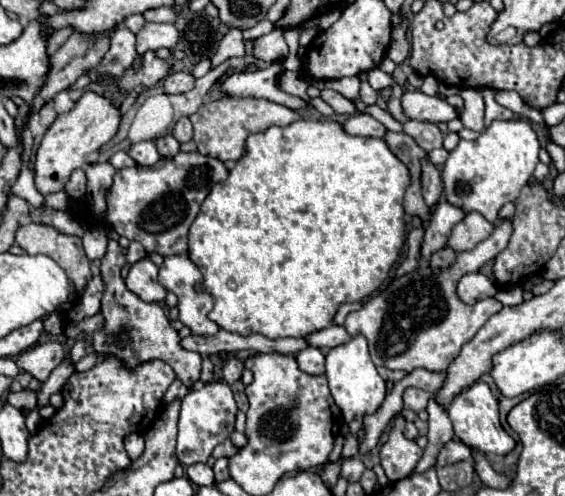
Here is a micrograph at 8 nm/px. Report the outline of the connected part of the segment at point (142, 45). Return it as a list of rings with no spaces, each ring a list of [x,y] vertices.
[[[146,23],[138,33],[136,33],[136,51],[146,53],[146,51],[156,51],[160,47],[174,49],[178,43],[178,29],[174,23]]]

